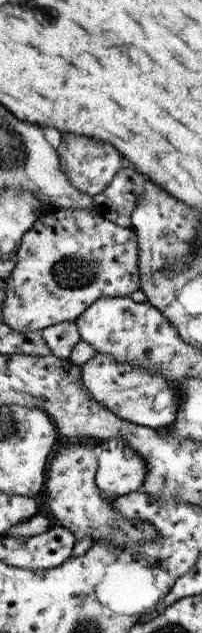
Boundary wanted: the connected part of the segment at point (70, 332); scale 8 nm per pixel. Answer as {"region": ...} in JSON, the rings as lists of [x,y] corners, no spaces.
{"region":[[[75,321],[58,323],[55,326],[41,329],[42,340],[46,342],[52,356],[62,358],[70,357],[70,352],[76,343],[80,343],[80,334]]]}

